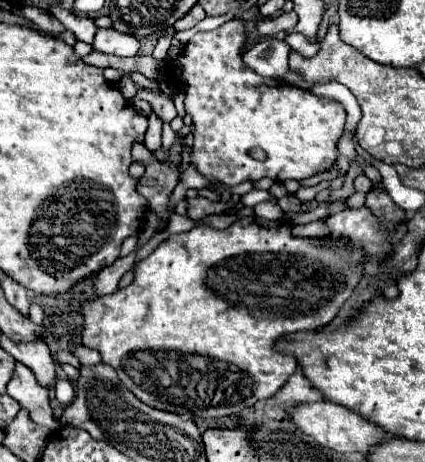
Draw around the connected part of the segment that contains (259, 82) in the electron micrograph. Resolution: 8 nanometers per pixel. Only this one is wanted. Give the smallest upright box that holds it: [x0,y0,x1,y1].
[173,17,347,185]

